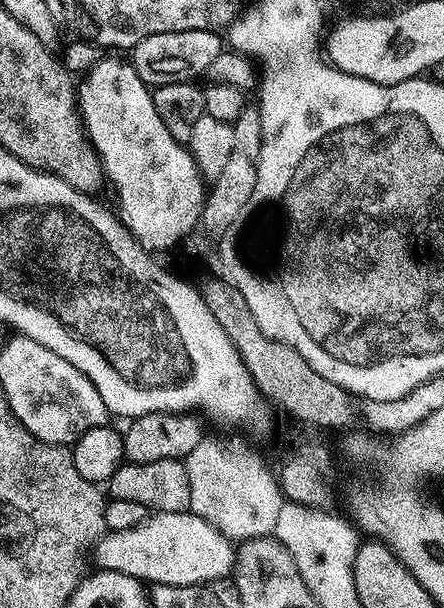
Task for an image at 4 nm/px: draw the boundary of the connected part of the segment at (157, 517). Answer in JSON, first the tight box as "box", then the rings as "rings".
{"box":[96,512,236,586],"rings":[[[192,512],[185,513],[154,513],[144,524],[137,525],[135,528],[129,529],[128,531],[110,531],[107,532],[106,536],[98,543],[96,547],[96,557],[98,553],[98,565],[104,569],[111,569],[117,573],[123,573],[129,577],[135,577],[137,581],[143,583],[149,583],[151,586],[156,585],[204,585],[207,583],[218,583],[226,576],[233,574],[236,569],[236,549],[234,553],[234,548],[236,548],[235,542],[225,537],[210,522],[206,522],[204,518],[197,517],[196,514]]]}

